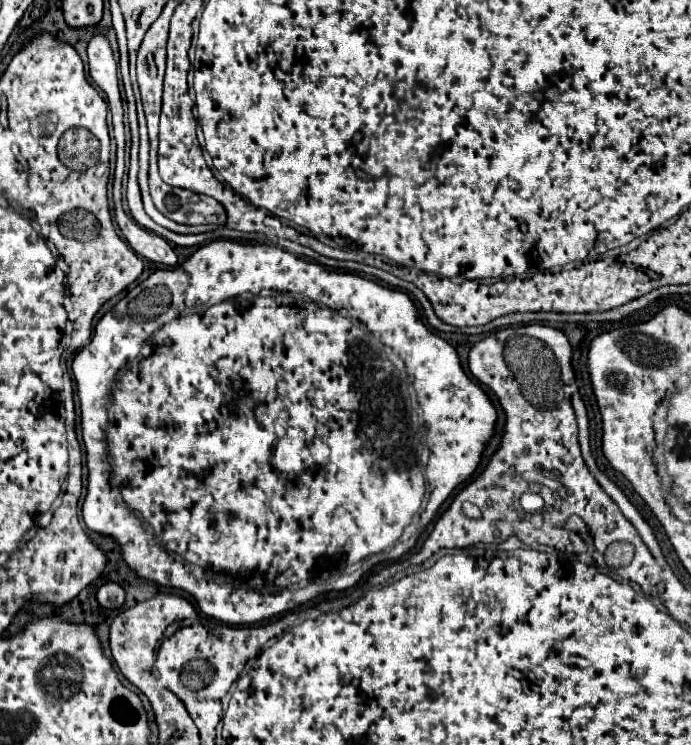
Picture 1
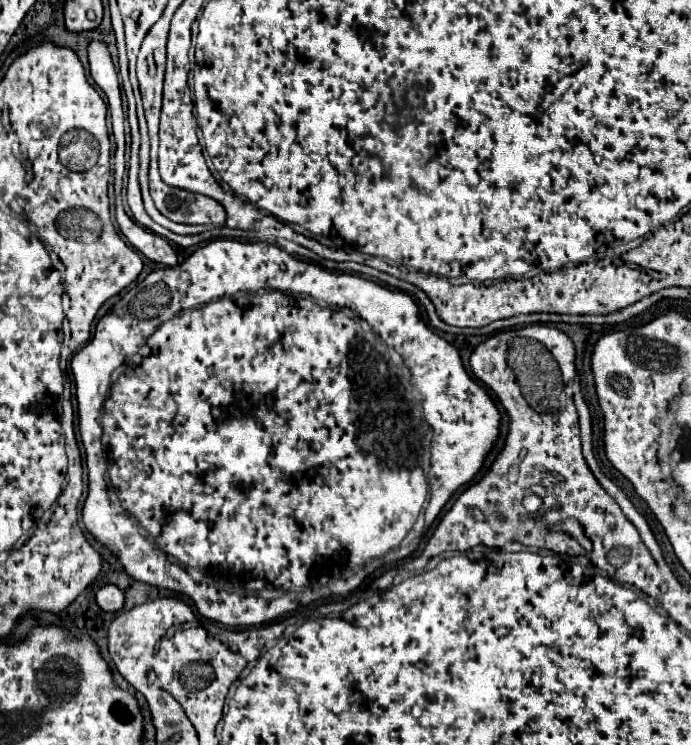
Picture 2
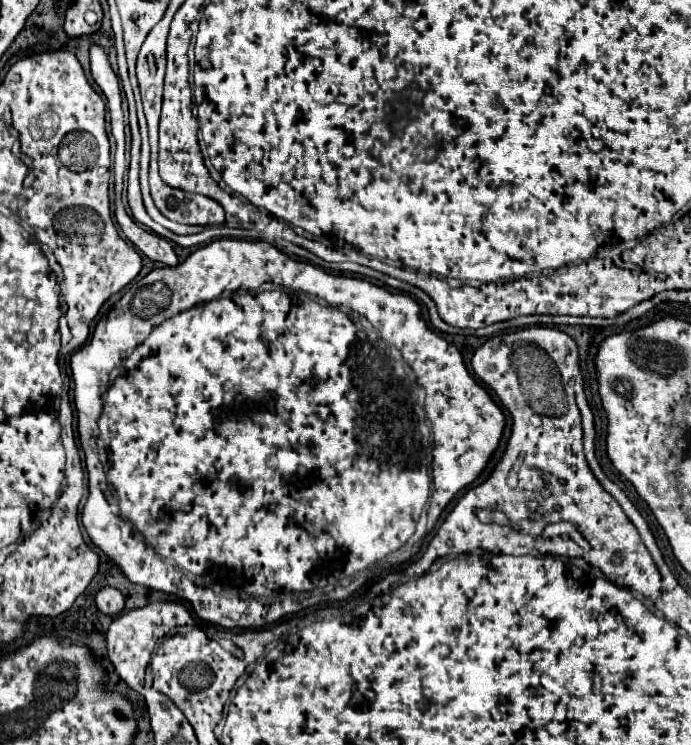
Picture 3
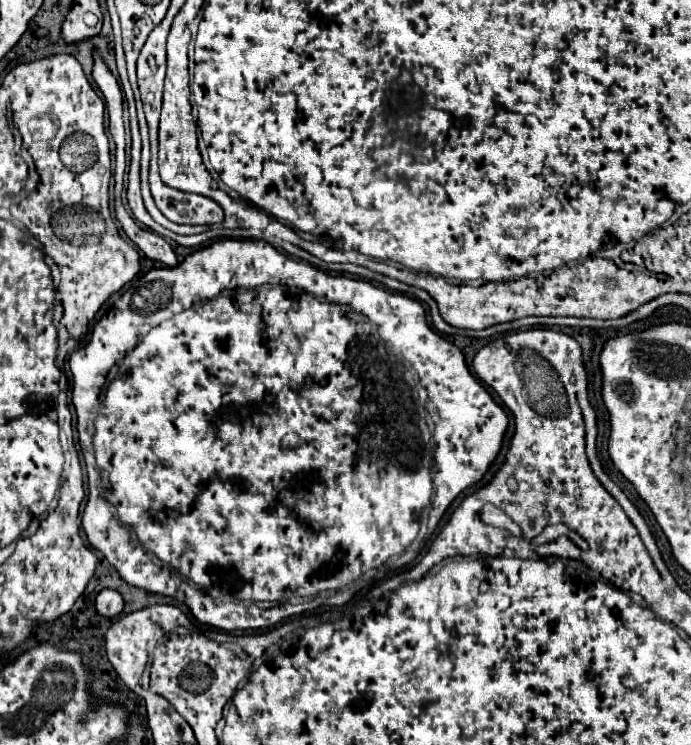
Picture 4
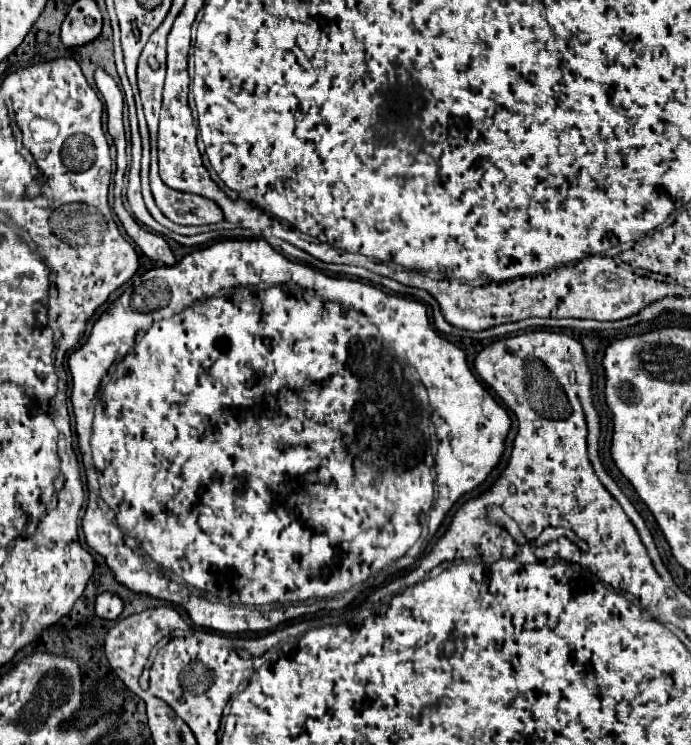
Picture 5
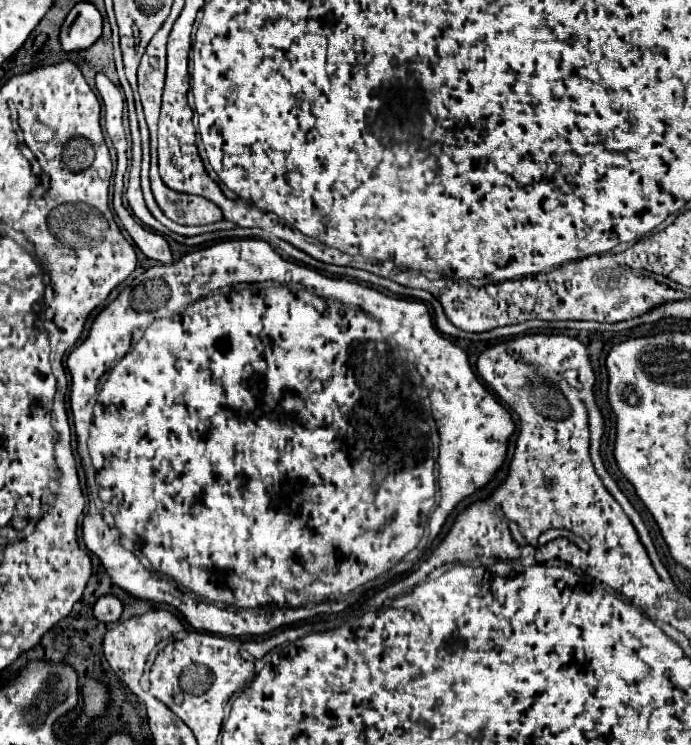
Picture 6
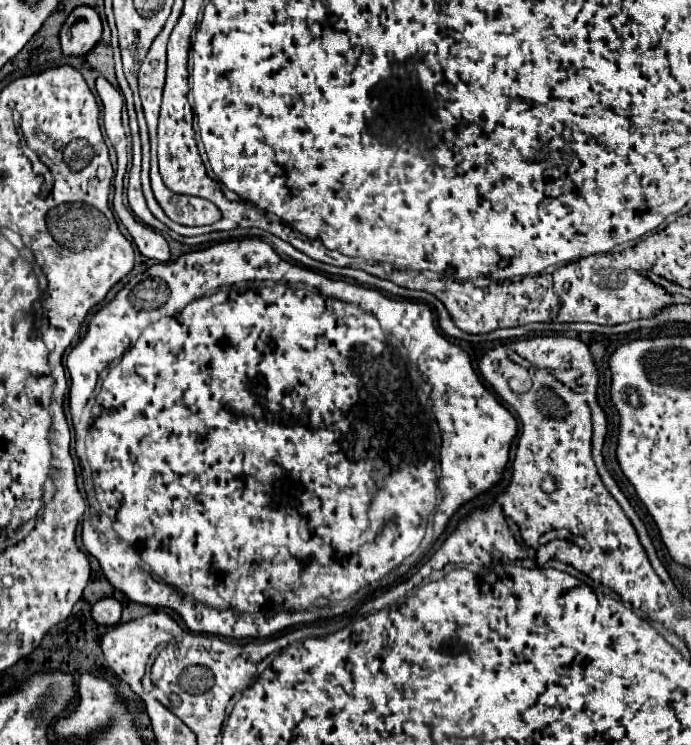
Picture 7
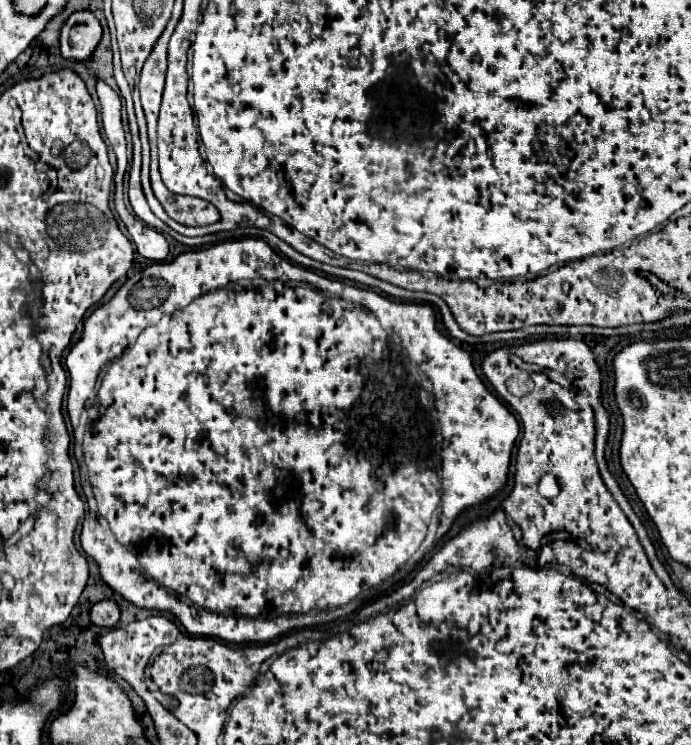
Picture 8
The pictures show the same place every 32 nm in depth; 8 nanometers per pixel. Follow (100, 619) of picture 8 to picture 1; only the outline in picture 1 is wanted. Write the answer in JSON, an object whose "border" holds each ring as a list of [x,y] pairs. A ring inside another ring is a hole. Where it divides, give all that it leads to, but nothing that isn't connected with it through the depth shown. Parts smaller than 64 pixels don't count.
{"border":[[[104,582],[98,588],[96,598],[104,608],[120,608],[124,604],[124,588],[118,582]]]}

